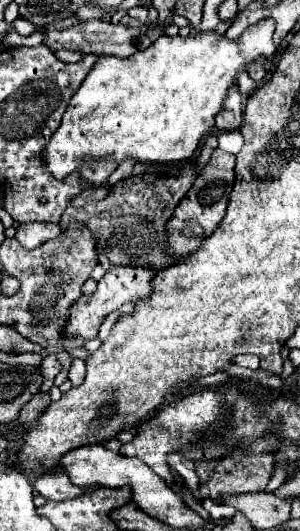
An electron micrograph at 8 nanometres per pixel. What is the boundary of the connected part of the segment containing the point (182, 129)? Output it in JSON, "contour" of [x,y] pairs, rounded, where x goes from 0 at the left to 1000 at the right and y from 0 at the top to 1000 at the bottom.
{"contour":[[[903,32],[830,47],[797,73],[757,73],[723,58],[657,58],[657,66],[537,66],[510,85],[443,100],[423,111],[343,104],[323,111],[277,160],[243,179],[223,209],[210,213],[190,250],[143,281],[157,318],[170,330],[210,337],[250,318],[270,318],[280,303],[363,296],[403,307],[443,296],[463,307],[603,307],[643,299],[683,258],[717,243],[717,217],[743,205],[757,168],[790,156],[790,137],[830,130],[863,107],[917,107],[923,85],[910,81],[917,40]]]}

